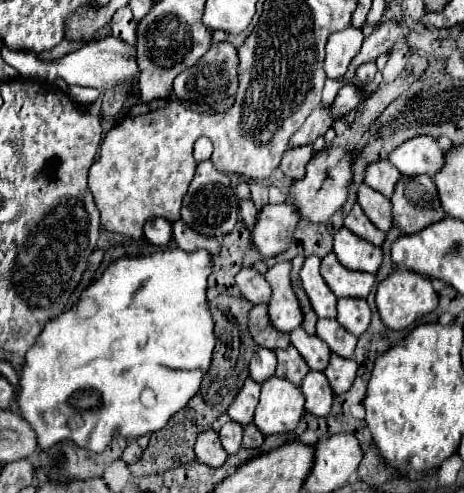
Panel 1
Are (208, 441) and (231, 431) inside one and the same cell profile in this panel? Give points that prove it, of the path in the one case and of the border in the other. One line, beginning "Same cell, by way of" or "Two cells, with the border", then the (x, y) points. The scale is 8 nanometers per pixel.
Two cells, with the border (218, 433), (221, 441), (221, 446), (229, 456)

